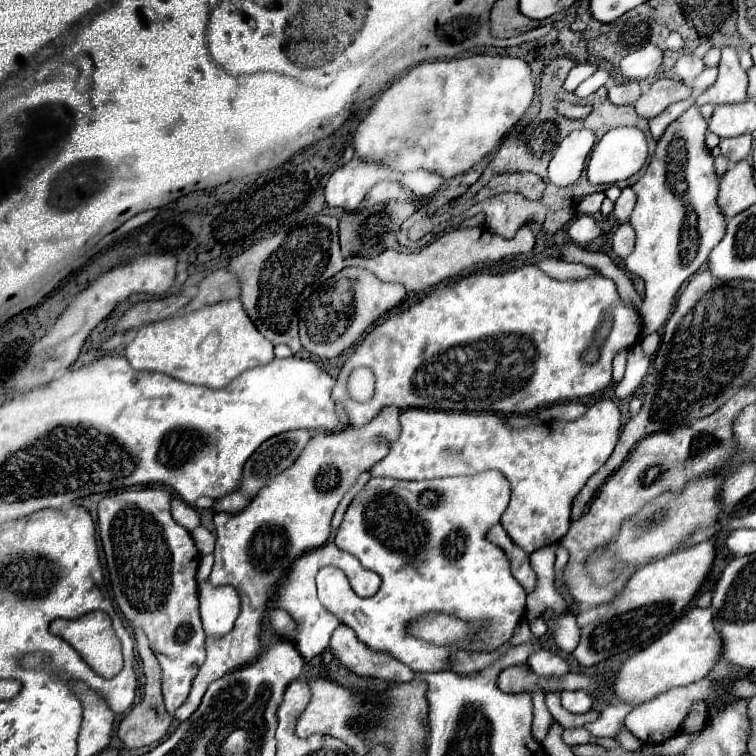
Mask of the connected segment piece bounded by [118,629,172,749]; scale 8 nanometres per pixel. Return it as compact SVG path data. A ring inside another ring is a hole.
M140 629L134 631L134 637L136 637L136 649L138 649L140 659L144 663L144 675L146 675L148 681L144 685L144 699L142 699L142 703L136 705L130 713L126 713L126 717L120 721L120 727L118 727L118 737L120 737L120 741L122 741L122 745L126 749L138 749L138 747L146 747L146 745L158 743L166 735L166 731L168 731L168 727L172 723L172 715L164 709L164 701L162 701L160 665L156 661L156 655L152 653L146 635Z

